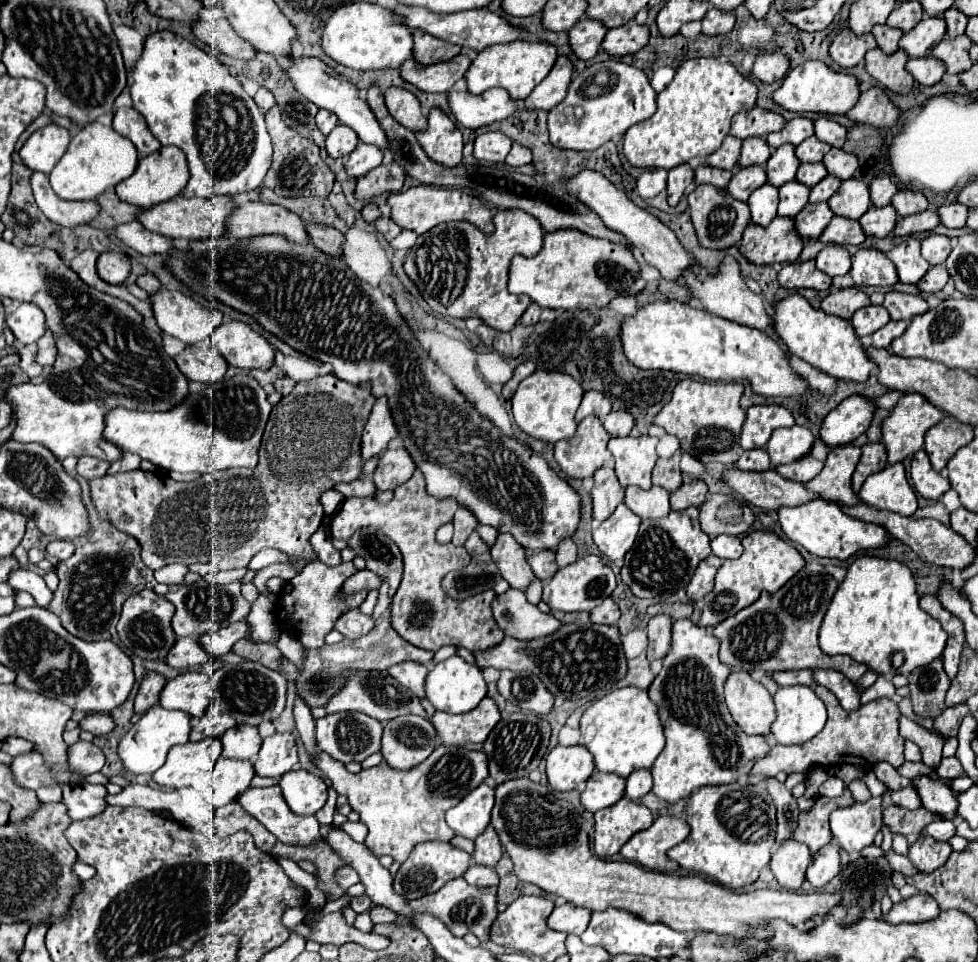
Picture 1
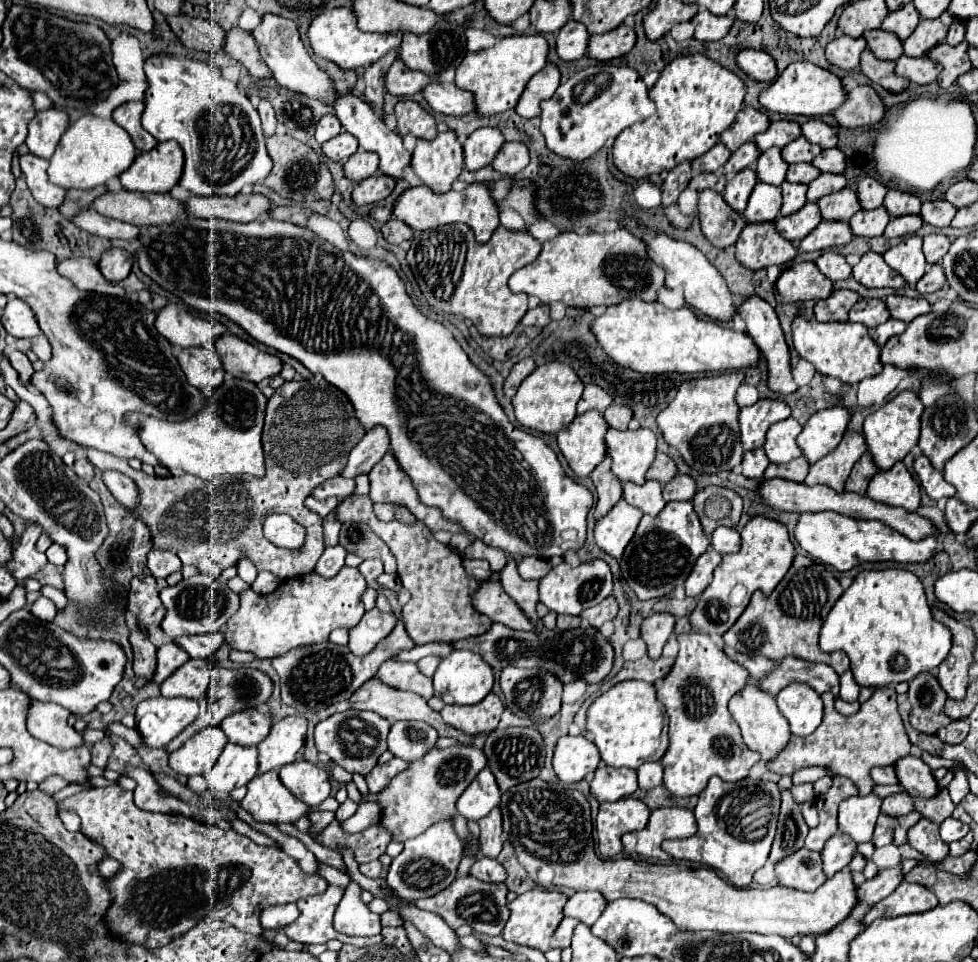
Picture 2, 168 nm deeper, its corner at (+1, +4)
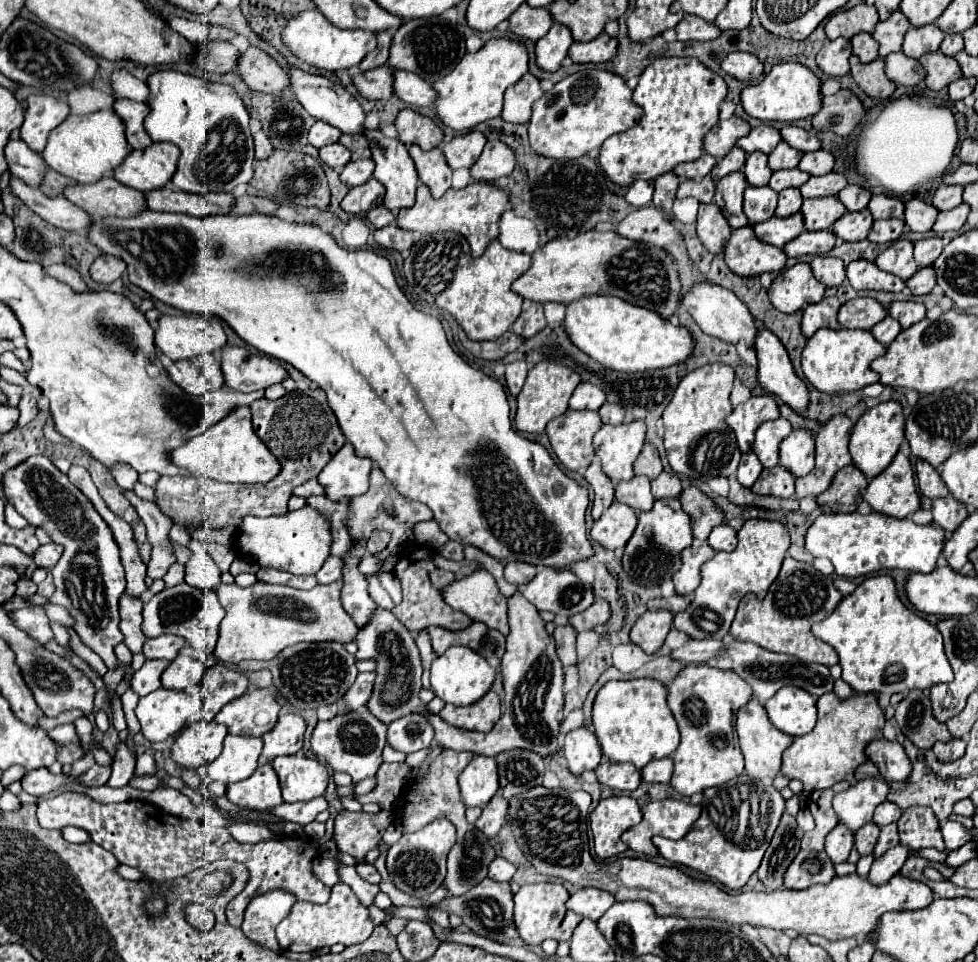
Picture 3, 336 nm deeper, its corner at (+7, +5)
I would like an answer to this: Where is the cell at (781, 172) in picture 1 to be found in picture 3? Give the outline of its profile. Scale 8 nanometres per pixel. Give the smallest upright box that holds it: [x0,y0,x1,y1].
[743,153,771,187]

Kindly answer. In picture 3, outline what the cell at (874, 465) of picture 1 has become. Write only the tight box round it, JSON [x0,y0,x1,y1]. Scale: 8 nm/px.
[817,463,869,513]

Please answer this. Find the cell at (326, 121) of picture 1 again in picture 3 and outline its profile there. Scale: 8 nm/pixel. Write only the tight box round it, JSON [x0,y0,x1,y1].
[309,121,341,149]

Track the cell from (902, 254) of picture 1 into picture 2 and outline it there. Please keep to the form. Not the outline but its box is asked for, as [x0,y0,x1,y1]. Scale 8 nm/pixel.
[883,236,927,284]

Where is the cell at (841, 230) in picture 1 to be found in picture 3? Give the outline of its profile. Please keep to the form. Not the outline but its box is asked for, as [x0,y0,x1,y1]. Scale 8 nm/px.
[783,229,835,257]

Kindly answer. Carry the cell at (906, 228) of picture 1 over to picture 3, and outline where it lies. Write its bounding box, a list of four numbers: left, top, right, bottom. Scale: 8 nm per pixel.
[869,219,905,243]

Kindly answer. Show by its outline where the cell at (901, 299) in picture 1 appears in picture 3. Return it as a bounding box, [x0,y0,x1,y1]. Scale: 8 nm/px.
[889,301,925,329]

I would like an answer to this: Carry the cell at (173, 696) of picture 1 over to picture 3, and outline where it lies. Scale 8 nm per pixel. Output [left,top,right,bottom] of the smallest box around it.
[161,647,205,691]

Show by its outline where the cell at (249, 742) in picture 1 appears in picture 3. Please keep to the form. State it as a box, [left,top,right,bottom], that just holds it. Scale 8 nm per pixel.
[215,689,279,737]

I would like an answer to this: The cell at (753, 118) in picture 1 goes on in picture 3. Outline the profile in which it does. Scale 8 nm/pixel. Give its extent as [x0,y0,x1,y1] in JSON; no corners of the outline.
[705,115,751,161]

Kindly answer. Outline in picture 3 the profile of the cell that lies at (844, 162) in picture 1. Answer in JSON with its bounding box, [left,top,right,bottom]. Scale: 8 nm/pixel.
[799,151,833,175]

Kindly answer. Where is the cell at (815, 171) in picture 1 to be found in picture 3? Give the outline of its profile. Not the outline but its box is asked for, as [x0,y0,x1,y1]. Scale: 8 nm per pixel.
[769,169,809,193]

